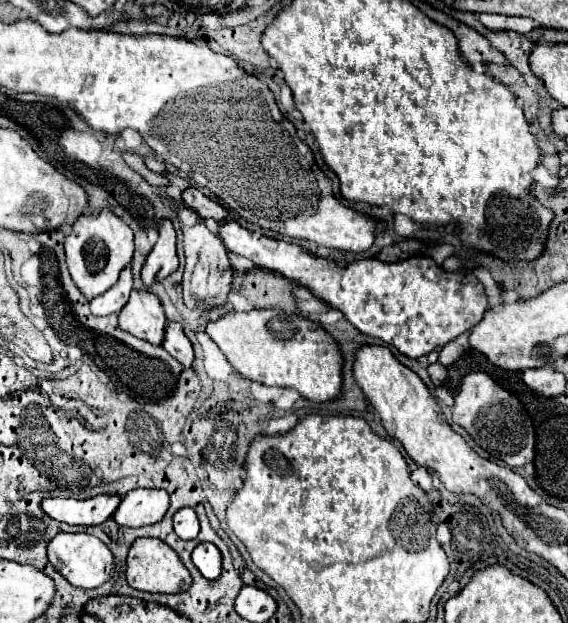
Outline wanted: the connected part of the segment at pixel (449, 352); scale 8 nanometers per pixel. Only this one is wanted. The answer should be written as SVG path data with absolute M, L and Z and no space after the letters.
M466 332L464 336L458 336L456 340L448 342L448 344L440 350L438 362L440 362L442 366L448 366L448 364L452 364L452 359L455 359L455 356L460 356L468 349L468 332Z

